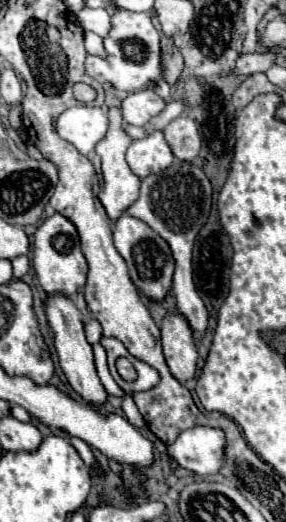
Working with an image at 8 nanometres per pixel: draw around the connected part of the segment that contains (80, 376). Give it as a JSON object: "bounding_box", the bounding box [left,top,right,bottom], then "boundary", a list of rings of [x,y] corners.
{"bounding_box":[44,295,106,405],"boundary":[[[46,295],[44,297],[44,311],[46,311],[46,319],[48,325],[54,333],[54,345],[56,345],[56,353],[58,353],[58,361],[60,367],[68,379],[68,383],[72,385],[72,389],[86,401],[86,403],[94,403],[94,405],[102,405],[106,401],[106,391],[96,375],[94,369],[94,355],[92,355],[92,347],[84,337],[84,323],[82,323],[82,313],[76,309],[76,305],[72,303],[70,297],[66,295]]]}

